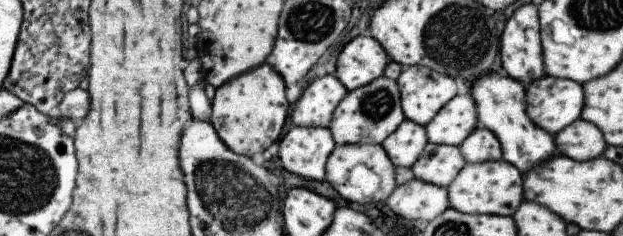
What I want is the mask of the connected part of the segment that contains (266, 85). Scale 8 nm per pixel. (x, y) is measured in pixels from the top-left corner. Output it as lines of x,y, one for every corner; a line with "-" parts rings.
263,63
238,77
230,78
214,90
208,122
228,150
250,158
253,154
263,153
273,142
280,141
289,110
284,86
279,74

